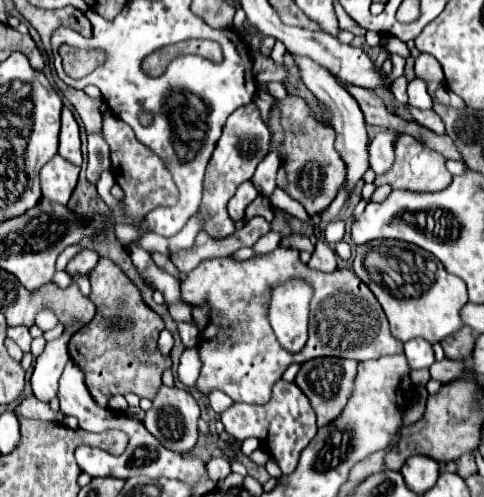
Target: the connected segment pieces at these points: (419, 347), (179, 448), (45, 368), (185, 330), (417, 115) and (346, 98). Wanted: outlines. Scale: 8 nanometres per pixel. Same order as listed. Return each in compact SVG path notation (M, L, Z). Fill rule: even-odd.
M413 338L413 342L405 342L405 356L413 370L429 368L435 362L431 344L425 342L423 338Z
M161 386L161 390L157 392L157 396L153 400L151 410L145 412L143 424L163 446L169 446L169 450L173 450L173 452L187 454L193 450L197 436L199 436L197 434L197 420L199 420L199 406L187 390L181 390L177 386L173 386L173 388Z
M77 324L67 328L59 340L47 342L43 354L37 358L37 364L35 364L35 370L31 376L31 388L33 388L33 394L41 402L49 404L57 396L57 382L59 382L59 376L61 376L67 360L69 360L67 344L69 344L69 338L77 330L79 330Z
M179 322L177 326L179 326L179 334L181 334L185 348L195 348L199 344L199 330L191 324L185 324L185 322Z
M405 104L405 108L407 108L409 114L413 116L413 120L419 122L421 126L433 130L435 134L443 134L443 132L445 132L445 126L443 126L441 118L439 118L433 110L421 110L421 108L413 108L413 106L409 106L409 104Z
M295 56L297 64L299 64L299 70L301 70L301 78L305 82L305 86L319 98L319 102L325 106L325 110L329 110L329 114L333 114L333 122L329 124L337 138L335 138L335 150L341 154L345 166L347 166L347 180L345 180L345 186L347 186L347 192L353 194L357 182L361 180L361 176L365 174L365 170L369 168L369 154L367 154L367 144L369 144L369 138L367 138L367 130L365 130L365 120L363 120L363 112L359 108L359 104L355 102L355 98L347 92L347 88L329 72L325 70L323 66L319 66L317 62L309 60L309 58L299 58Z

